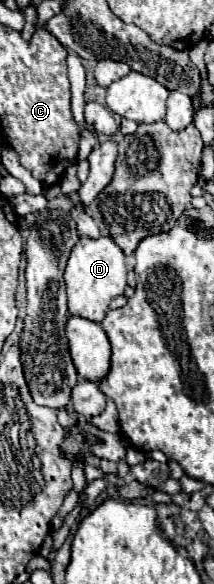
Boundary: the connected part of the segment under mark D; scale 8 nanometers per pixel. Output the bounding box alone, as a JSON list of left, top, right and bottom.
[64,238,126,322]

